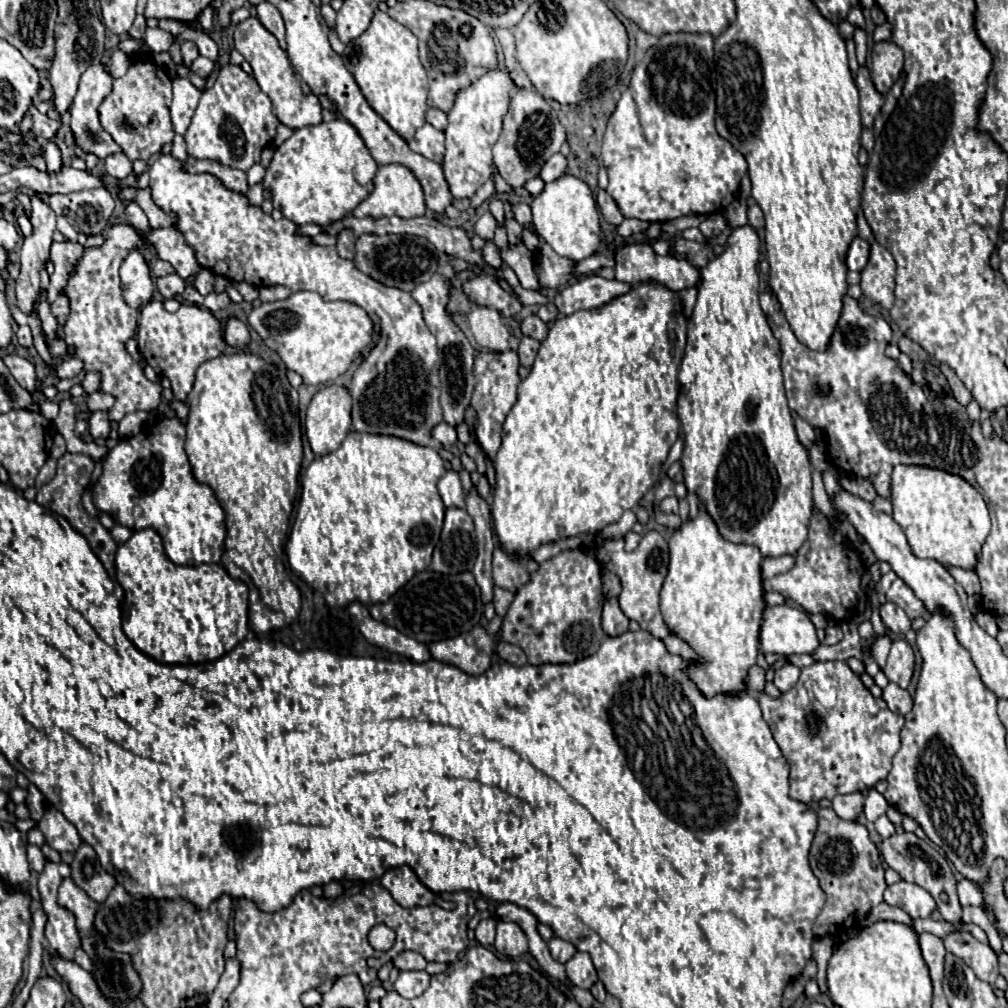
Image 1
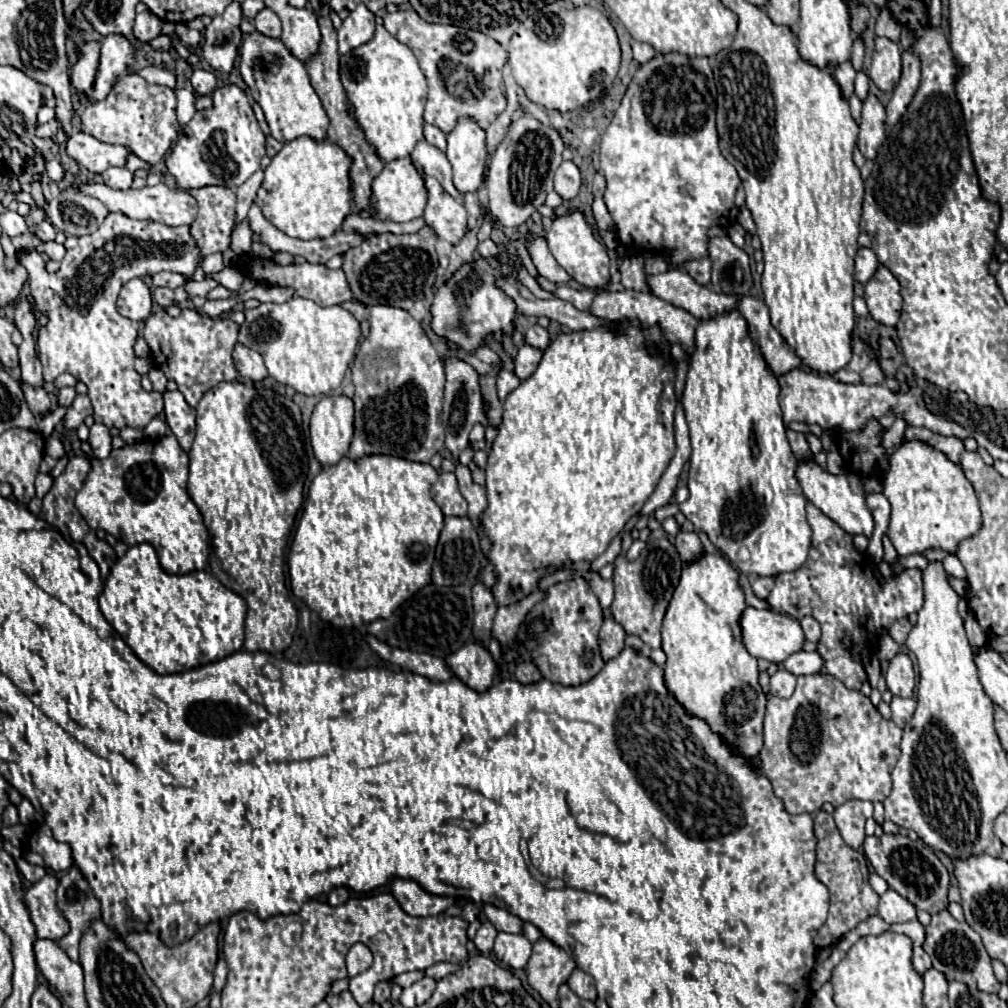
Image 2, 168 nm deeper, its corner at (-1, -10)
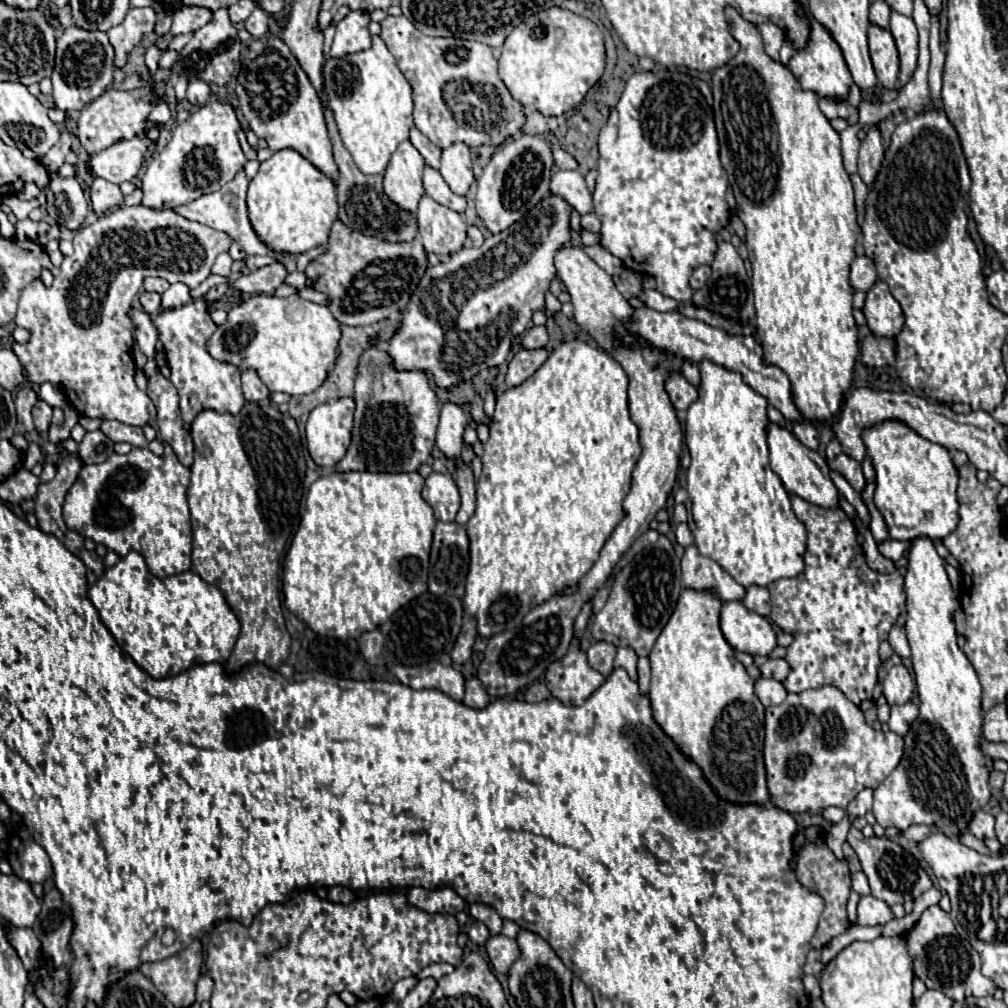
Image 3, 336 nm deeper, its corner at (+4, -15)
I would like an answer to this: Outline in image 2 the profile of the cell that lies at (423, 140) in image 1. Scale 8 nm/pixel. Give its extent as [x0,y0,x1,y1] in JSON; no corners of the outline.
[411,140,463,200]

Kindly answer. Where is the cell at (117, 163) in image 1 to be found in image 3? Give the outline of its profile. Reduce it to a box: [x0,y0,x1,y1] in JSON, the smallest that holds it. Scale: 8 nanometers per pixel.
[90,177,122,215]

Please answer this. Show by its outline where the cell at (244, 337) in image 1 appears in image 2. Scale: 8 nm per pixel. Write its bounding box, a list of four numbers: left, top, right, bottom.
[233,342,267,382]

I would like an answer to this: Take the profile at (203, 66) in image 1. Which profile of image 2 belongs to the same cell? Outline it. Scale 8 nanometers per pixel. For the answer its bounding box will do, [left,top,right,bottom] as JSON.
[191,68,215,94]

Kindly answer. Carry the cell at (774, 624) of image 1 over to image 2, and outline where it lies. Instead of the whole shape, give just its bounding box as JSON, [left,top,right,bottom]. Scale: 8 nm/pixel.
[741,606,805,664]

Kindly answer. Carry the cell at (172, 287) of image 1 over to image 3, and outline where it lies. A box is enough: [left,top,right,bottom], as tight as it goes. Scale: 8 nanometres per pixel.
[140,291,160,313]

